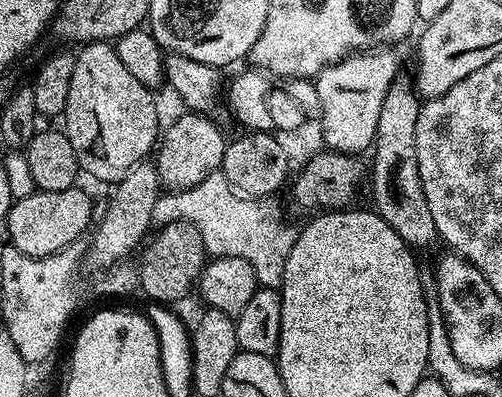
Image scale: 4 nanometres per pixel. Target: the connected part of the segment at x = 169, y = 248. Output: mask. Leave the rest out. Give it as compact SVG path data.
M174 221L156 228L142 246L138 257L140 287L151 296L152 302L172 303L181 300L190 289L192 292L196 288L209 254L203 247L201 231L197 231L191 221Z

